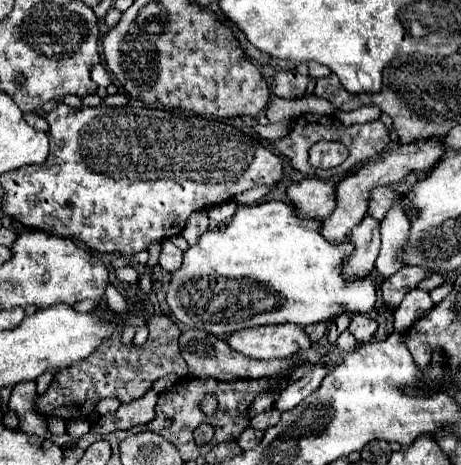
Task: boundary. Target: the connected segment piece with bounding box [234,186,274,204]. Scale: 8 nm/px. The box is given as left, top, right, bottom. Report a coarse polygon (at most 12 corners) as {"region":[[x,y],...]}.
{"region":[[274,186],[270,188],[246,190],[234,198],[236,204],[256,204]]}

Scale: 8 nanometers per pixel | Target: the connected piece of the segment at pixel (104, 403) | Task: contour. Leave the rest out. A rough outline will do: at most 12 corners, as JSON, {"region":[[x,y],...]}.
{"region":[[106,398],[98,402],[98,414],[116,412],[120,402],[116,398]]}

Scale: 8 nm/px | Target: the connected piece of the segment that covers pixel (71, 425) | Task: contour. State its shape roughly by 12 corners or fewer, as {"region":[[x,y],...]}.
{"region":[[90,420],[68,422],[68,434],[86,436],[92,428]]}

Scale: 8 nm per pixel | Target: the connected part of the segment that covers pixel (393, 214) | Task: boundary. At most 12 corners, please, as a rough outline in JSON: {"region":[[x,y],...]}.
{"region":[[392,204],[380,222],[376,270],[388,278],[406,246],[410,220]]}

